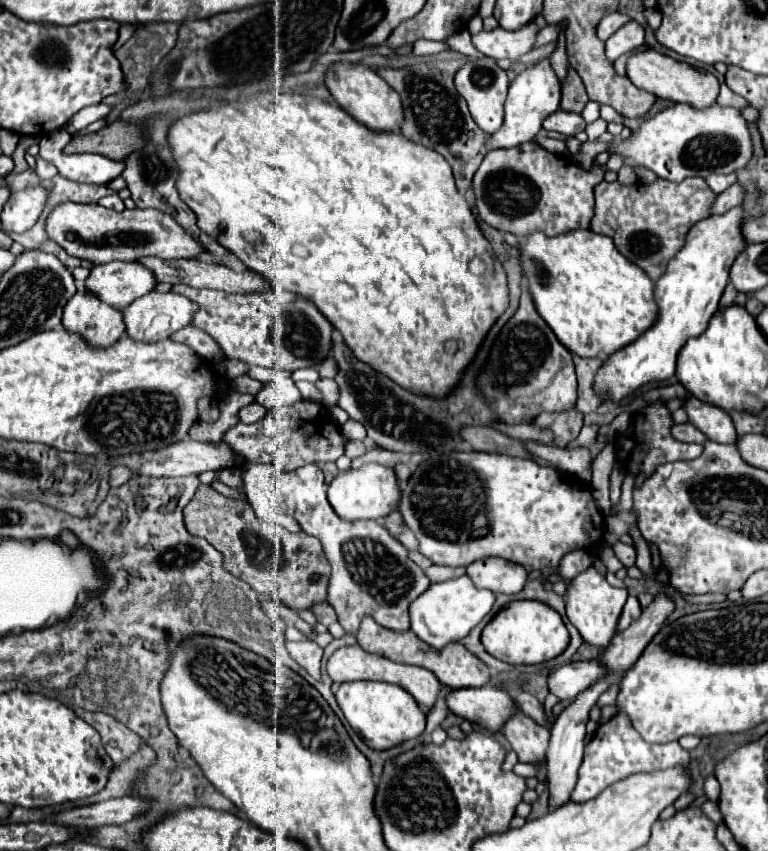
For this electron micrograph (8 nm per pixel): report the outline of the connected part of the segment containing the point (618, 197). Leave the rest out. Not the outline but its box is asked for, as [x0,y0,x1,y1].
[589,177,715,281]

